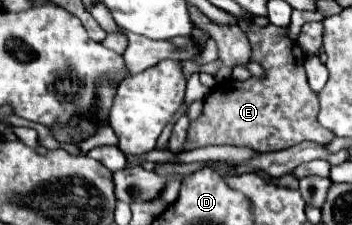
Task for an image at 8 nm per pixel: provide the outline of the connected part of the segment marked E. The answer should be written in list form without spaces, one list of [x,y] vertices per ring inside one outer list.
[[[240,22],[240,26],[244,28],[244,32],[252,44],[252,62],[258,62],[264,66],[266,78],[252,76],[244,82],[238,82],[238,80],[220,82],[204,100],[204,110],[202,110],[200,118],[190,122],[188,138],[186,138],[186,144],[182,150],[188,152],[194,148],[210,146],[210,144],[216,144],[216,146],[228,144],[228,146],[244,146],[244,148],[250,148],[256,152],[272,152],[272,150],[292,148],[294,144],[300,144],[304,140],[328,144],[334,138],[334,134],[330,134],[330,130],[322,128],[316,120],[320,106],[318,106],[316,92],[308,86],[308,80],[306,80],[302,48],[294,40],[288,38],[286,28],[276,28],[274,24],[260,28],[256,24],[244,24],[244,22]]]

